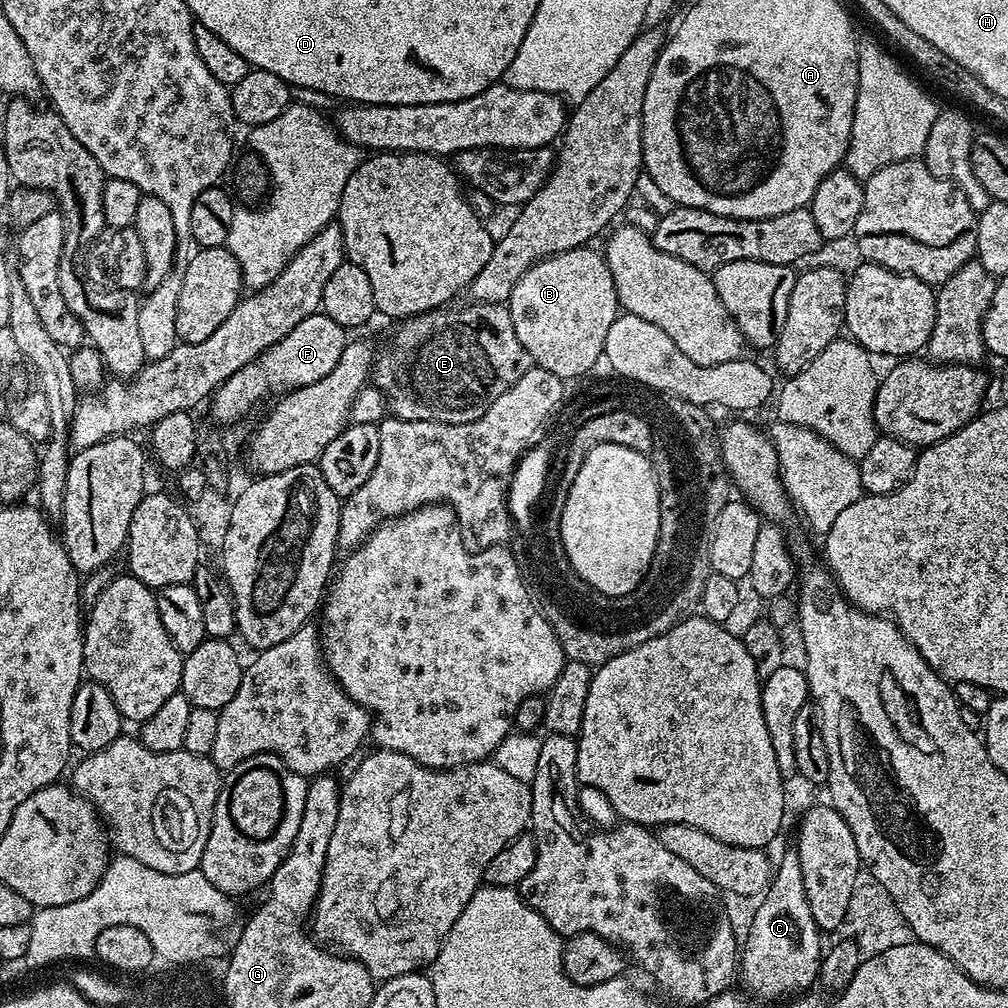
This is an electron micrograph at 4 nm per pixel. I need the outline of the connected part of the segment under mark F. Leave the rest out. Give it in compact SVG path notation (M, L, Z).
M323 311L315 312L310 318L302 318L286 338L270 346L262 355L242 366L226 382L217 388L210 397L212 404L211 419L240 420L259 400L267 398L271 392L287 393L293 388L301 388L310 382L318 382L318 378L326 378L334 366L338 366L338 358L348 345L349 333L334 318L325 316Z

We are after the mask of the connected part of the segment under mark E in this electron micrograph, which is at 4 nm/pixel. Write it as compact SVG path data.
M468 302L465 308L445 306L420 316L399 321L400 329L392 345L374 360L374 384L388 400L388 412L398 420L417 420L435 424L465 424L474 422L490 410L494 398L502 398L526 370L534 365L526 346L514 334L514 322L503 304Z

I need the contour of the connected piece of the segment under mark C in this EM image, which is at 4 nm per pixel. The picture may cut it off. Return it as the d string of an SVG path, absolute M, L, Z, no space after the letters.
M788 850L780 864L778 860L772 883L768 885L760 902L752 916L748 937L742 940L738 980L744 983L743 991L757 1001L783 1001L807 993L811 989L808 987L815 985L820 975L822 933L814 922L814 914L810 914L806 882L802 882L802 866L796 851Z

